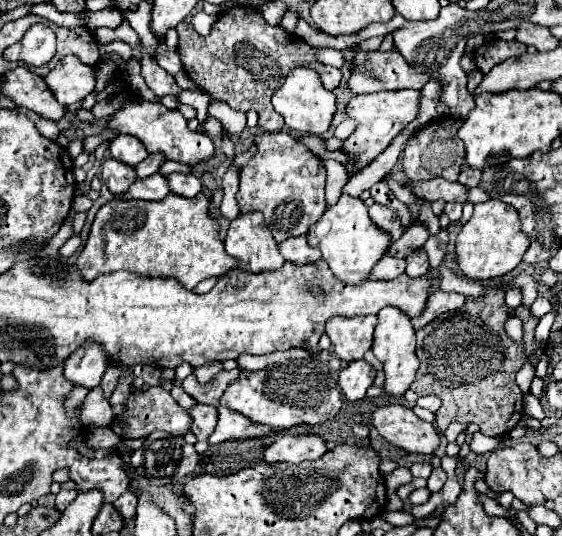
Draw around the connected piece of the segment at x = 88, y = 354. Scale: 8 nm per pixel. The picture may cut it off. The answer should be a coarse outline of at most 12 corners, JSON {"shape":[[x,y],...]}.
{"shape":[[81,345],[63,367],[73,385],[97,387],[105,361],[99,345]]}

